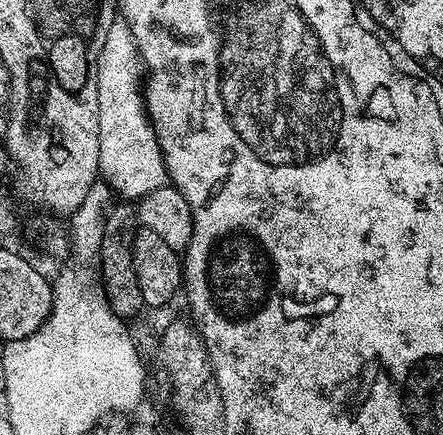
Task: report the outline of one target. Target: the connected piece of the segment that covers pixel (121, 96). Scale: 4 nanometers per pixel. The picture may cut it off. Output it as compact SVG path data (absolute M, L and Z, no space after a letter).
M116 18L106 35L103 48L99 52L97 70L98 88L98 168L100 177L119 192L127 200L142 199L153 190L168 185L169 177L165 166L163 151L156 137L155 128L147 116L145 100L143 97L143 77L145 66L136 48L135 39L128 28L128 24L121 18Z

